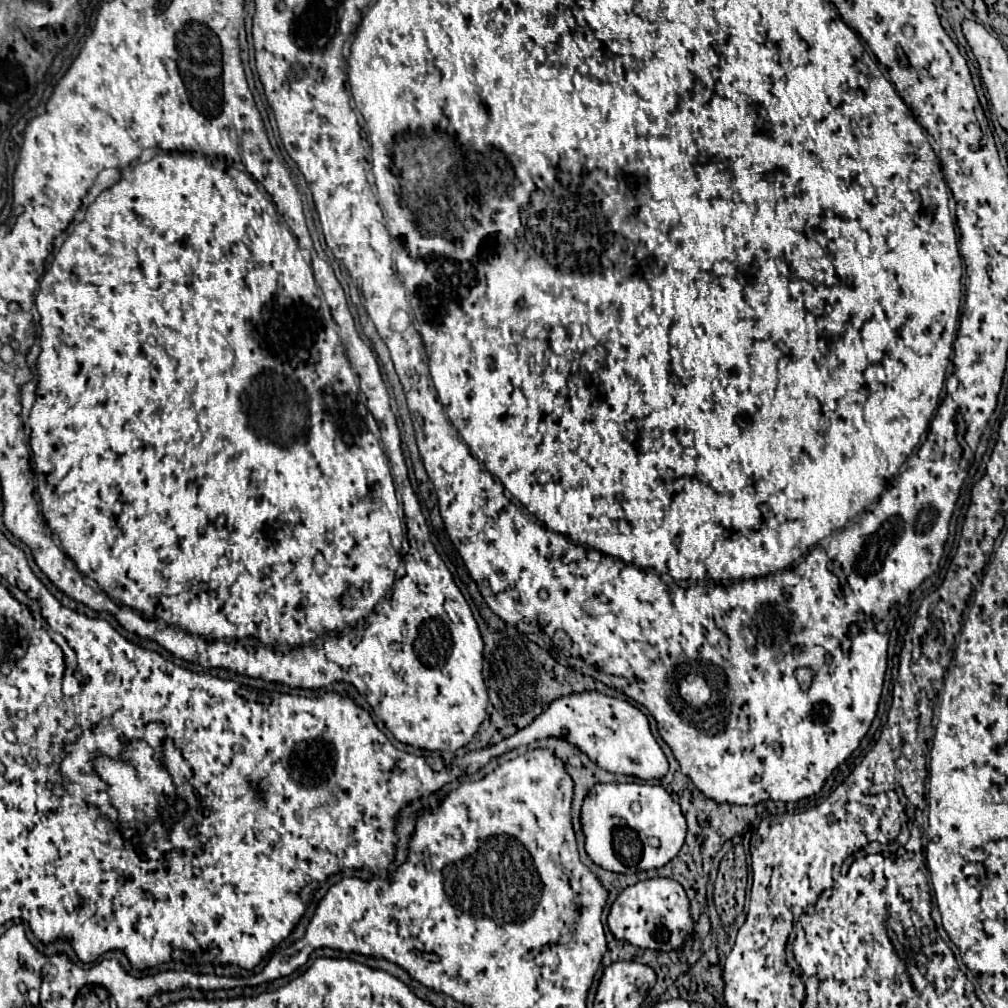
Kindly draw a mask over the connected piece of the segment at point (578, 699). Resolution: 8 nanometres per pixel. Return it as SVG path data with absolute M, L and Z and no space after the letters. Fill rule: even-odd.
M598 691L572 693L570 697L560 697L552 701L546 713L542 713L542 717L536 717L532 725L520 729L514 737L504 739L502 743L492 745L492 757L546 737L558 737L568 741L584 755L588 755L590 761L594 761L600 769L616 775L630 775L652 781L662 779L668 773L668 759L650 733L648 717L628 701L608 697Z

